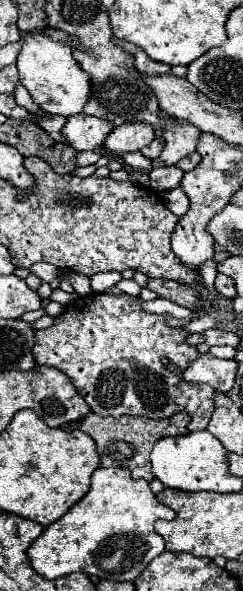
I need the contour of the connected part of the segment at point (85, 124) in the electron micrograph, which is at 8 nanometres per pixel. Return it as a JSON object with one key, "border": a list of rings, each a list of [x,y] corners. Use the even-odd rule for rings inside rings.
{"border":[[[83,113],[69,117],[65,127],[61,129],[63,137],[75,151],[101,151],[111,131],[113,131],[113,125],[109,121],[89,117]]]}

